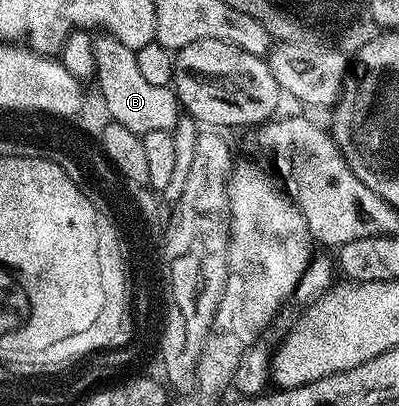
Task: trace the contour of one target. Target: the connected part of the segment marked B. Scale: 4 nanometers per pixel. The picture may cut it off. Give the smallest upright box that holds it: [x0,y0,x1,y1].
[93,34,180,135]

